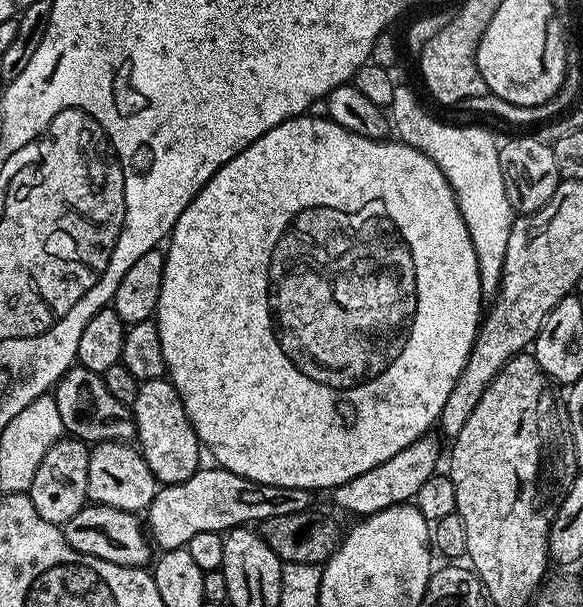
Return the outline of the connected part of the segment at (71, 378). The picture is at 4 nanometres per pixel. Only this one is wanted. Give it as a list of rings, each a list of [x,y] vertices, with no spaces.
[[[74,365],[63,373],[63,377],[53,387],[53,397],[57,400],[57,412],[61,412],[61,424],[70,437],[79,439],[80,442],[94,444],[97,442],[131,442],[135,438],[135,419],[131,416],[130,406],[121,404],[105,388],[103,375],[89,372],[81,365]]]

